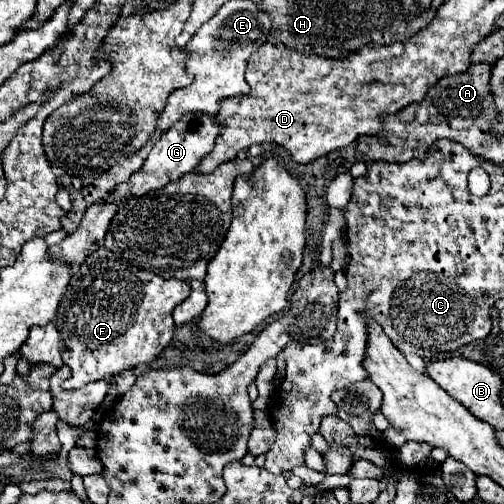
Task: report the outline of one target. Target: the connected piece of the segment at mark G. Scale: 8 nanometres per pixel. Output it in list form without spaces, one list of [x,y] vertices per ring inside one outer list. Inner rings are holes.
[[[200,113],[184,115],[164,135],[160,135],[154,141],[154,147],[152,147],[150,155],[146,157],[144,167],[140,171],[136,171],[136,175],[132,175],[132,179],[128,179],[120,187],[116,187],[104,201],[112,203],[118,199],[126,199],[126,197],[140,197],[148,191],[168,185],[170,181],[180,179],[184,173],[192,173],[200,165],[202,157],[212,151],[218,133],[220,133],[220,125],[216,123],[214,115],[200,115]]]

